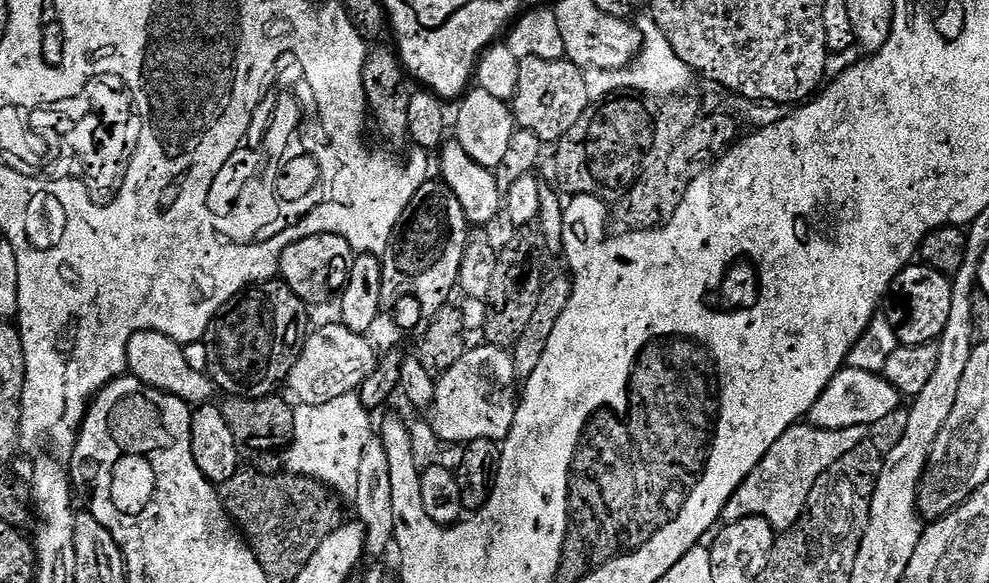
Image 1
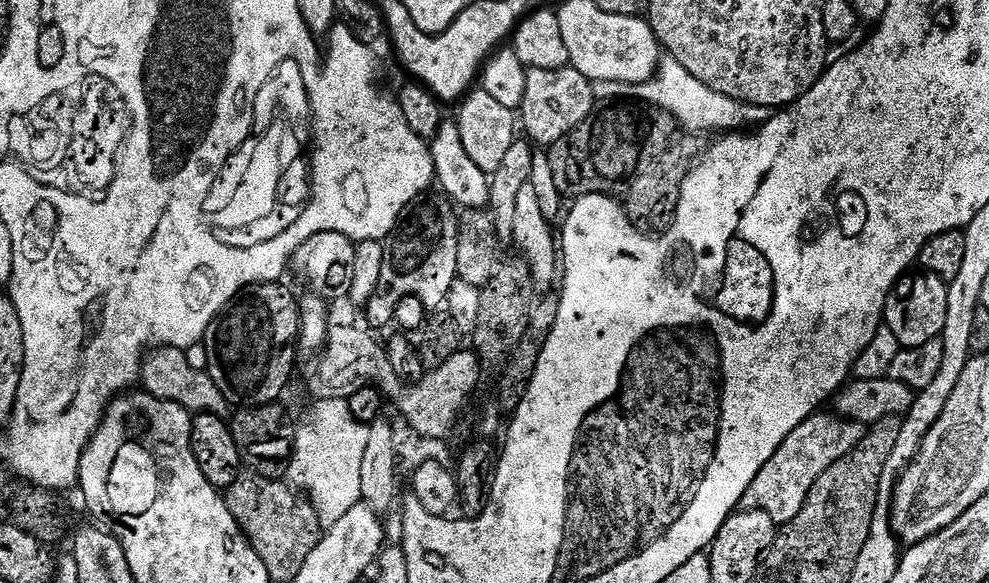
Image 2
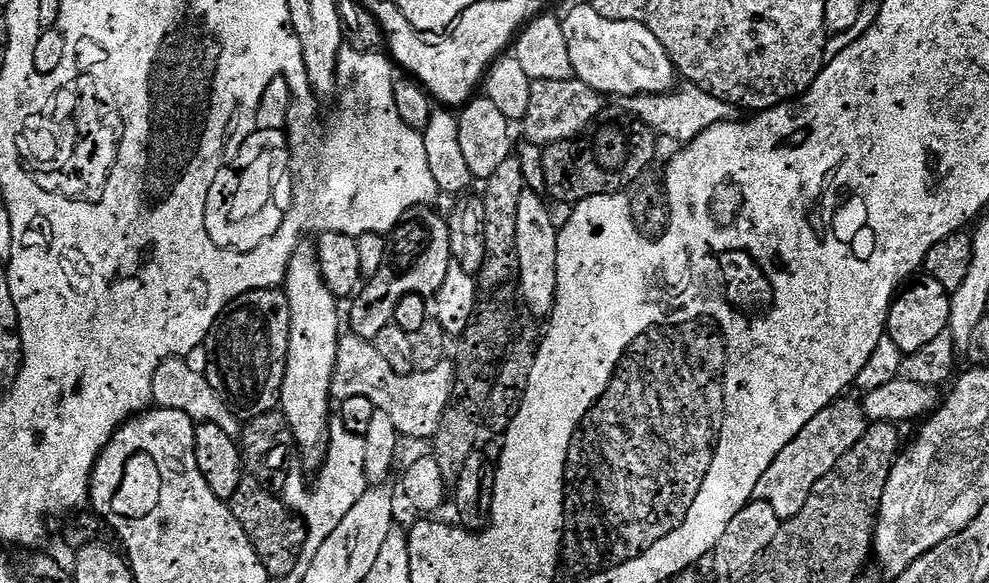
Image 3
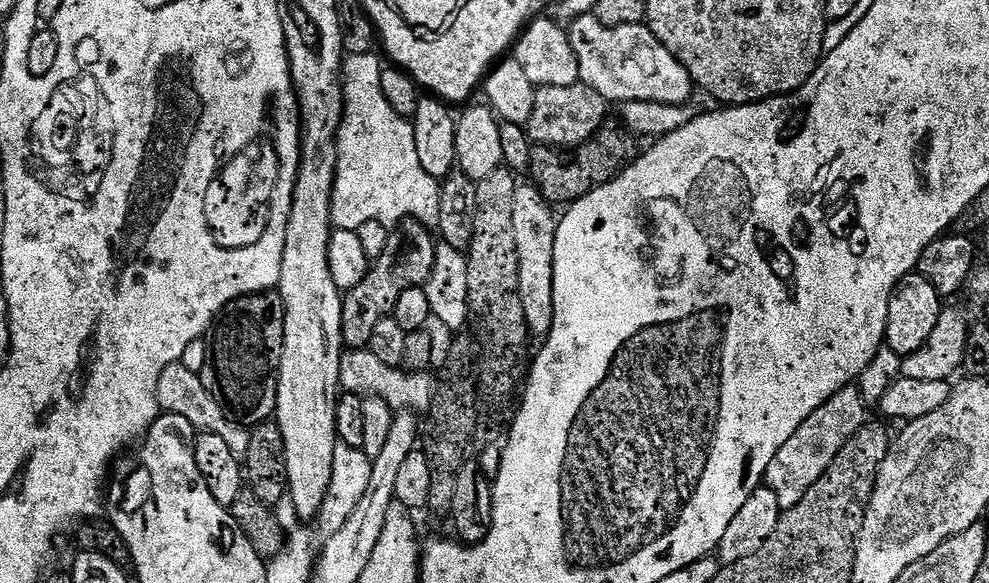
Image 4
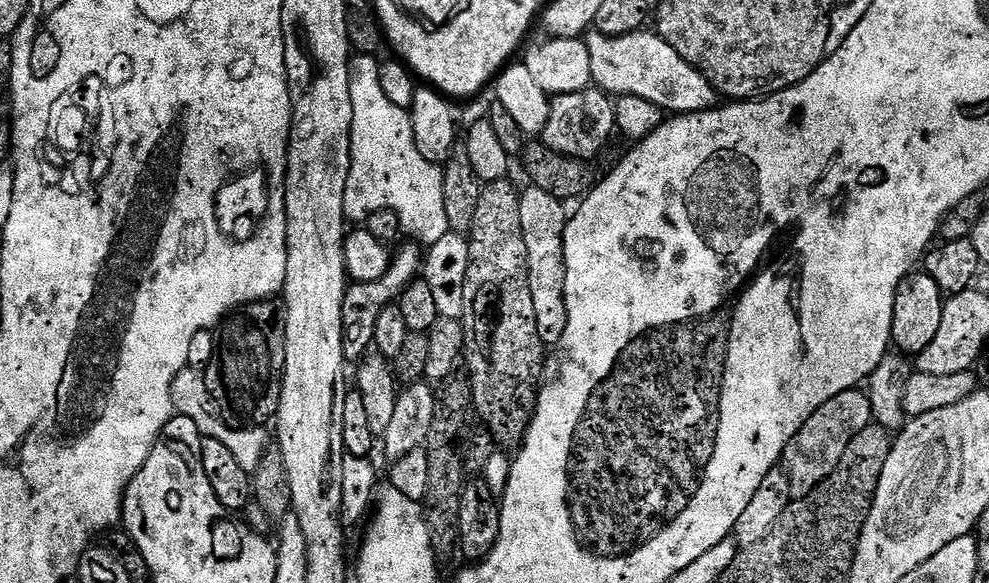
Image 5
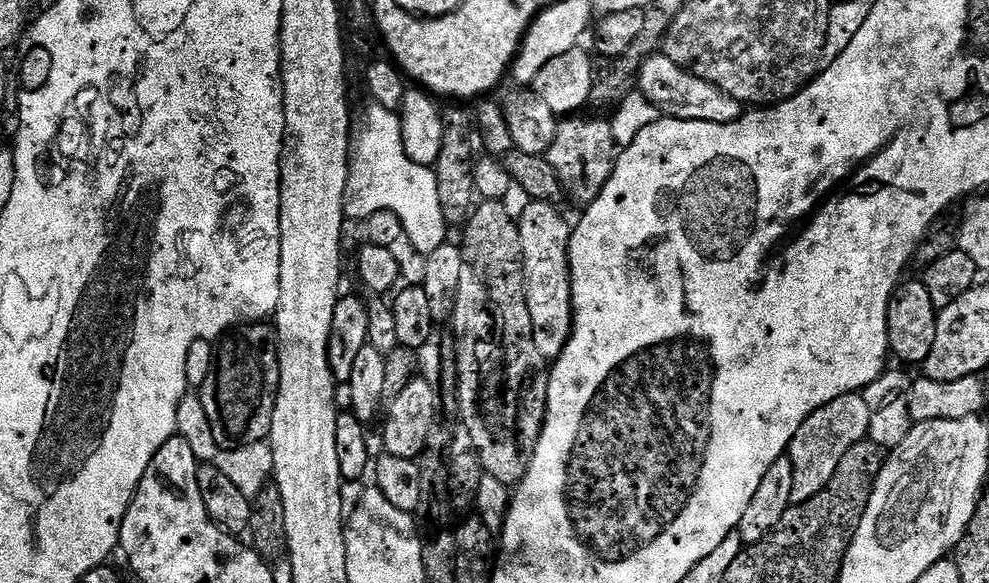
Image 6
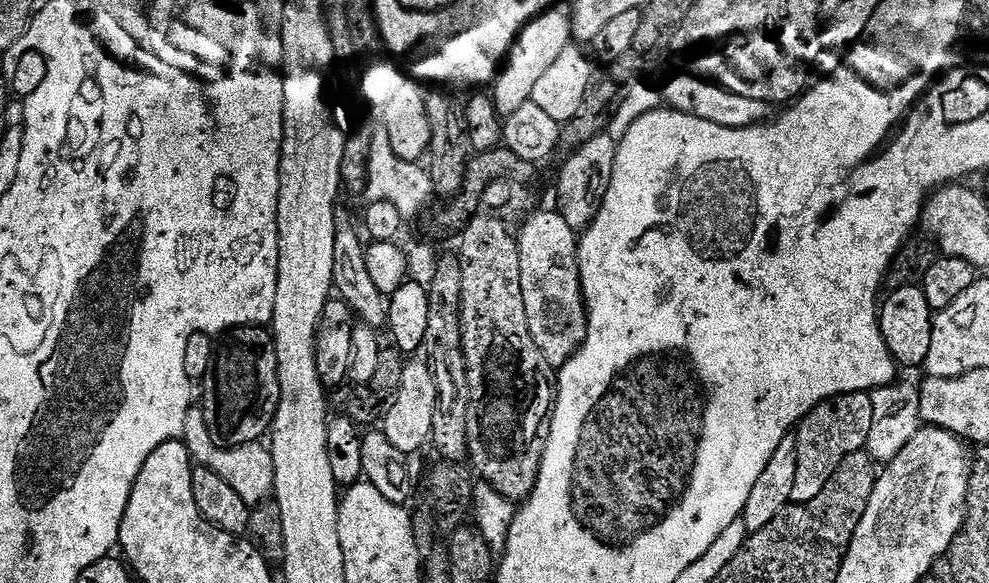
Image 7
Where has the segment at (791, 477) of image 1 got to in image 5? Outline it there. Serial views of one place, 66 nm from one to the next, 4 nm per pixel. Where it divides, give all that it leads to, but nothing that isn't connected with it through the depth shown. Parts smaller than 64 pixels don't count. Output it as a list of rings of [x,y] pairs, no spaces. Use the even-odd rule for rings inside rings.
[[[853,390],[830,398],[830,402],[819,408],[786,446],[782,471],[788,479],[789,497],[792,500],[806,498],[822,481],[830,478],[830,474],[834,474],[834,466],[842,462],[846,446],[850,446],[852,439],[862,434],[862,430],[866,430],[872,423],[872,407],[867,391]]]

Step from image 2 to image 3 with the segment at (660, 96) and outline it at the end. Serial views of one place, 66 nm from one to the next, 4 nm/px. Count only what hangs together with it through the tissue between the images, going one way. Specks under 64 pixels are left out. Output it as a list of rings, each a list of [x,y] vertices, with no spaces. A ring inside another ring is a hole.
[[[691,86],[677,87],[666,93],[650,93],[648,95],[619,97],[619,111],[623,115],[640,120],[647,128],[651,128],[657,137],[669,136],[672,140],[687,142],[698,138],[710,126],[721,124],[724,120],[737,119],[737,109],[731,104],[714,98],[714,94],[706,94],[706,90]]]

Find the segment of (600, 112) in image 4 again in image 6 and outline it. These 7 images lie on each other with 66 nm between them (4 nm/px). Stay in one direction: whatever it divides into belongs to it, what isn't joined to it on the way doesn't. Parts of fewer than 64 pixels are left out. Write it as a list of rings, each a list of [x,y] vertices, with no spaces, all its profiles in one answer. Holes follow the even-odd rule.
[[[572,114],[561,119],[556,125],[554,140],[550,142],[546,159],[560,187],[574,203],[587,206],[602,194],[616,165],[618,147],[612,133],[612,125],[607,119],[599,120],[596,116]]]

